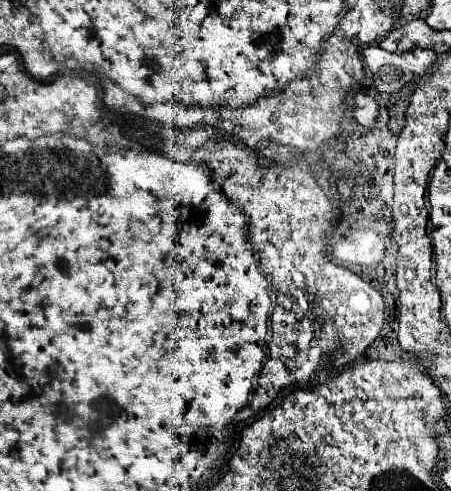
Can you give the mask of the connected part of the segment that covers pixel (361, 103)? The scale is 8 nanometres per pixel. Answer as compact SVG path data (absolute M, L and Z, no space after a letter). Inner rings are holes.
M355 94L353 96L353 114L355 114L355 120L361 124L361 126L373 126L377 122L377 116L379 116L379 104L373 96L369 94Z

